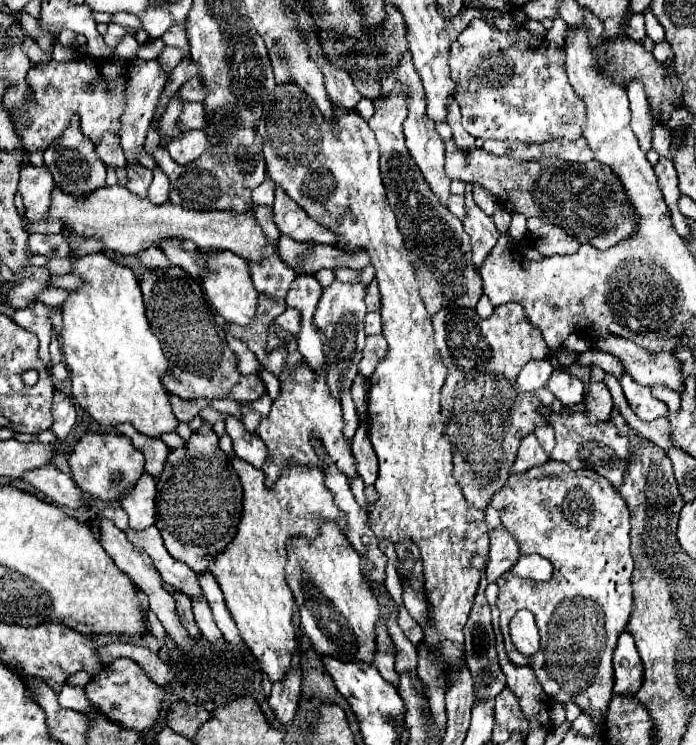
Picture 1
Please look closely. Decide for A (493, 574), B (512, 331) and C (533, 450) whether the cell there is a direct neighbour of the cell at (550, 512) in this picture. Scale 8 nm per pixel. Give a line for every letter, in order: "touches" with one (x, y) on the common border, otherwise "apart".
A: touches (513, 537)
B: touches (500, 488)
C: touches (531, 468)

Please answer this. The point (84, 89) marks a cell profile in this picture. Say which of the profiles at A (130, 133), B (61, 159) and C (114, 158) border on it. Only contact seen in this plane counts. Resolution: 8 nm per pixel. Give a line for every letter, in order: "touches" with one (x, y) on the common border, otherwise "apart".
A: touches (125, 100)
B: touches (67, 126)
C: touches (106, 133)

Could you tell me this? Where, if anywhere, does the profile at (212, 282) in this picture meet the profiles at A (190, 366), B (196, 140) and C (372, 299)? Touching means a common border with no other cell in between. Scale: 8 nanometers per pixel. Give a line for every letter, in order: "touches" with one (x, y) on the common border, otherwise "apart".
A: touches (206, 297)
B: apart
C: apart

